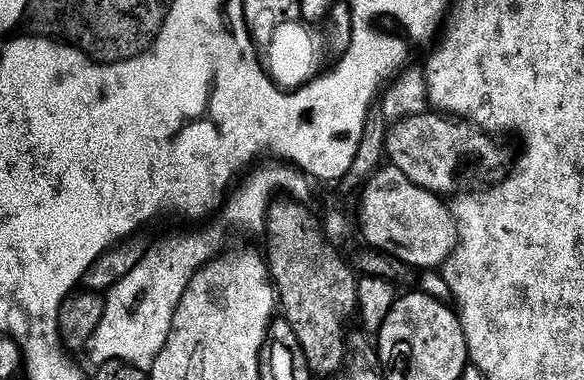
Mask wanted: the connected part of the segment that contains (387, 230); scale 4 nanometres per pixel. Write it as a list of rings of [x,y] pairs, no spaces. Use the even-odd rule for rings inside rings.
[[[387,165],[379,170],[365,186],[361,187],[360,194],[362,203],[358,206],[356,222],[360,227],[360,234],[362,230],[363,236],[366,237],[367,247],[399,258],[404,264],[413,266],[419,272],[445,267],[447,260],[454,255],[454,250],[458,247],[458,223],[454,221],[451,207],[445,206],[442,203],[445,201],[439,195],[412,184],[412,180],[408,180],[408,176],[404,176],[404,172],[400,172],[395,166]]]

